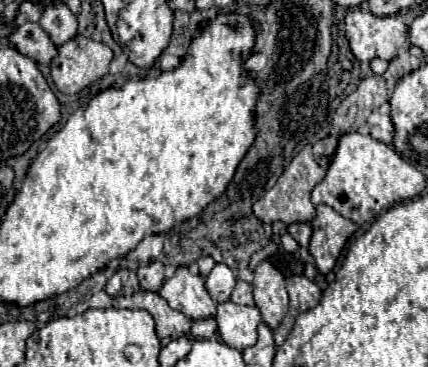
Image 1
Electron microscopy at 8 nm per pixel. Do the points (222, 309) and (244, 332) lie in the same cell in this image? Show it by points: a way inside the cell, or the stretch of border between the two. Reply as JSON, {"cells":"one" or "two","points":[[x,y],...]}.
{"cells":"one","points":[[225,317],[247,327]]}

